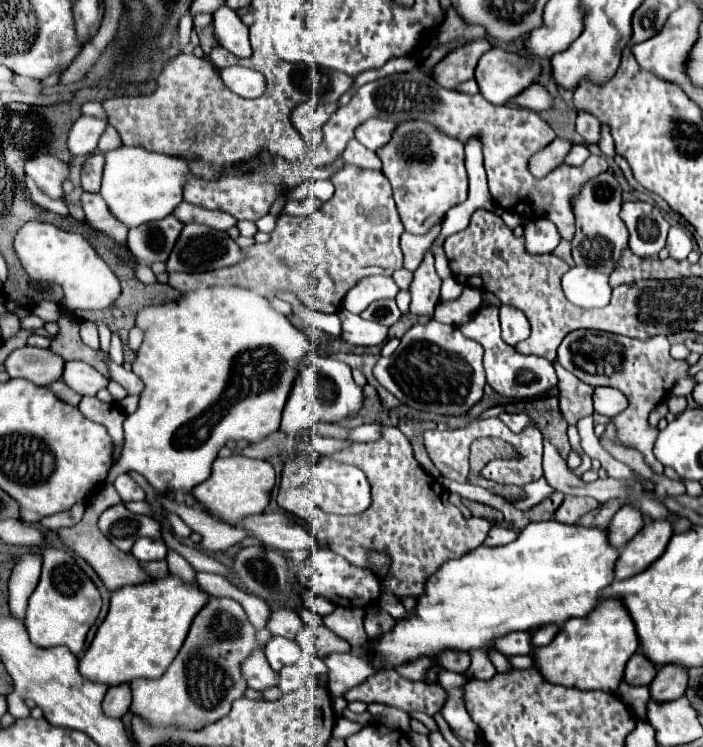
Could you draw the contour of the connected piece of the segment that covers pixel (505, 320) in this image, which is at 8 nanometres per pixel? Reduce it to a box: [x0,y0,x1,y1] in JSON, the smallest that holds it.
[499,306,530,346]

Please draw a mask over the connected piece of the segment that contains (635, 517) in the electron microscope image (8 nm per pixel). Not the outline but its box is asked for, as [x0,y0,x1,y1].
[609,506,643,548]

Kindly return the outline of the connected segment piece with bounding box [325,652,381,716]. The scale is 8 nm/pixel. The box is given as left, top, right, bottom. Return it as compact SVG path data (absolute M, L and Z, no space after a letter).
M353 652L331 654L325 658L325 664L329 666L329 684L327 686L331 690L333 706L339 716L341 716L341 710L347 706L347 702L343 700L343 694L353 686L359 686L363 680L379 674L379 670L381 670L381 668L373 666L369 658L363 658Z

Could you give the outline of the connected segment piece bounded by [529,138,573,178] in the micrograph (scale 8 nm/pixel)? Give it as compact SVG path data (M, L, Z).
M555 138L547 148L539 150L533 158L531 158L531 164L529 164L529 170L533 176L537 178L543 178L547 176L553 168L557 168L563 158L567 156L567 152L571 150L573 142L571 140L565 140L565 138Z

